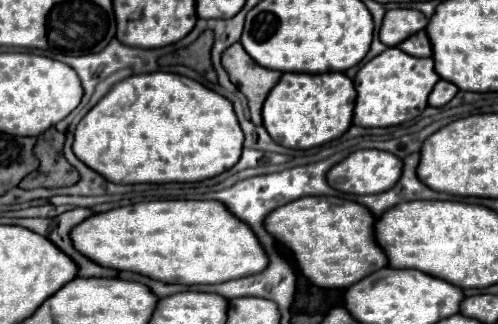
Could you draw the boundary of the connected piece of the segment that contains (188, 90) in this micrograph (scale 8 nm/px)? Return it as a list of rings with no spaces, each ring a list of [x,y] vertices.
[[[170,72],[132,74],[118,84],[78,122],[74,132],[74,154],[94,172],[116,184],[164,184],[200,182],[230,170],[242,154],[244,134],[234,114],[232,102],[208,90],[196,80]]]

